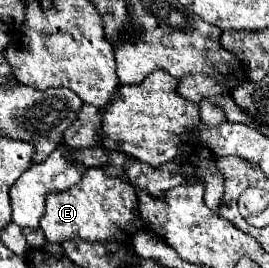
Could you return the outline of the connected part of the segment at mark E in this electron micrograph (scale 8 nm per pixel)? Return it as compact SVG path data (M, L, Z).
M87 169L81 183L65 193L47 197L47 209L41 217L41 229L49 243L65 243L83 239L91 243L123 241L137 233L137 195L135 189L121 179L109 179L101 169Z

